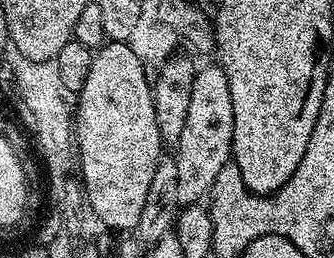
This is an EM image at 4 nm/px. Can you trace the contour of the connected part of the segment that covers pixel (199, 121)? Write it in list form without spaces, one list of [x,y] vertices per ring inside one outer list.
[[[218,64],[201,67],[192,84],[186,123],[174,154],[177,164],[176,200],[180,208],[197,205],[207,197],[215,177],[231,159],[232,138],[233,105],[226,74]]]

